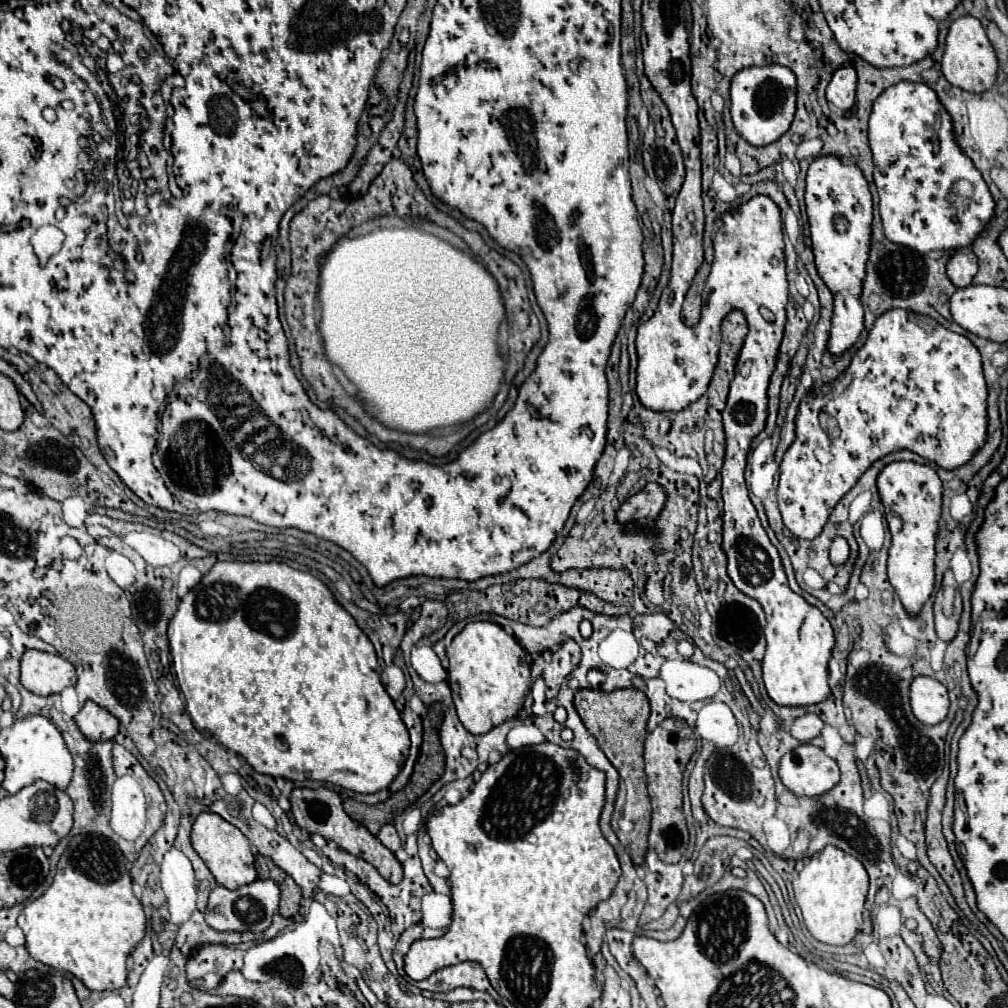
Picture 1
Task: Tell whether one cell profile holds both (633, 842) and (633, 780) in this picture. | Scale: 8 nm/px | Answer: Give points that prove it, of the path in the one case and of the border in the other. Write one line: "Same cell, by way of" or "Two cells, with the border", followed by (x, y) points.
Same cell, by way of (643, 803)

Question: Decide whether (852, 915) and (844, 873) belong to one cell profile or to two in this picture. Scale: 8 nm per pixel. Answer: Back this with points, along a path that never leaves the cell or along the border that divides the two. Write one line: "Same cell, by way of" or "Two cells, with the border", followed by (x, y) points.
Same cell, by way of (840, 894)

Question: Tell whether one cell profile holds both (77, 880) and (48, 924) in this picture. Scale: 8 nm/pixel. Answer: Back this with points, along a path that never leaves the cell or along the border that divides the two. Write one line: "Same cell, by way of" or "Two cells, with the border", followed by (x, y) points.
Same cell, by way of (62, 911)

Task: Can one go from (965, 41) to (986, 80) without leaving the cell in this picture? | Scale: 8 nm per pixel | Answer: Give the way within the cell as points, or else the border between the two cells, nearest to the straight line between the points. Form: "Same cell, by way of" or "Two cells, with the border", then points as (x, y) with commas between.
Same cell, by way of (981, 73)

